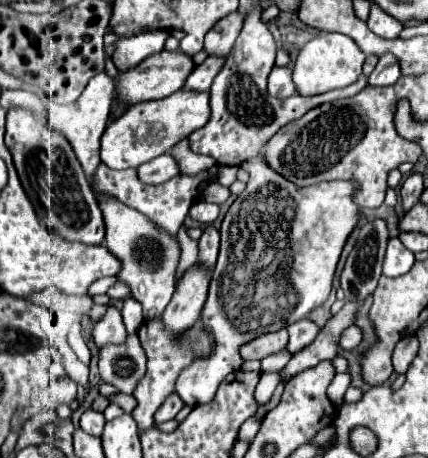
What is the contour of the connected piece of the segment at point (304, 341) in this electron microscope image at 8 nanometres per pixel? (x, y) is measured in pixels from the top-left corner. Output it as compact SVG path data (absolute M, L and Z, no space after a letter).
M302 319L302 321L298 321L298 323L294 323L294 325L290 325L288 327L288 333L290 333L290 341L288 341L288 353L298 353L300 349L304 349L306 345L310 345L314 339L316 339L316 335L318 335L318 327L312 323L312 321L308 321L308 319Z

